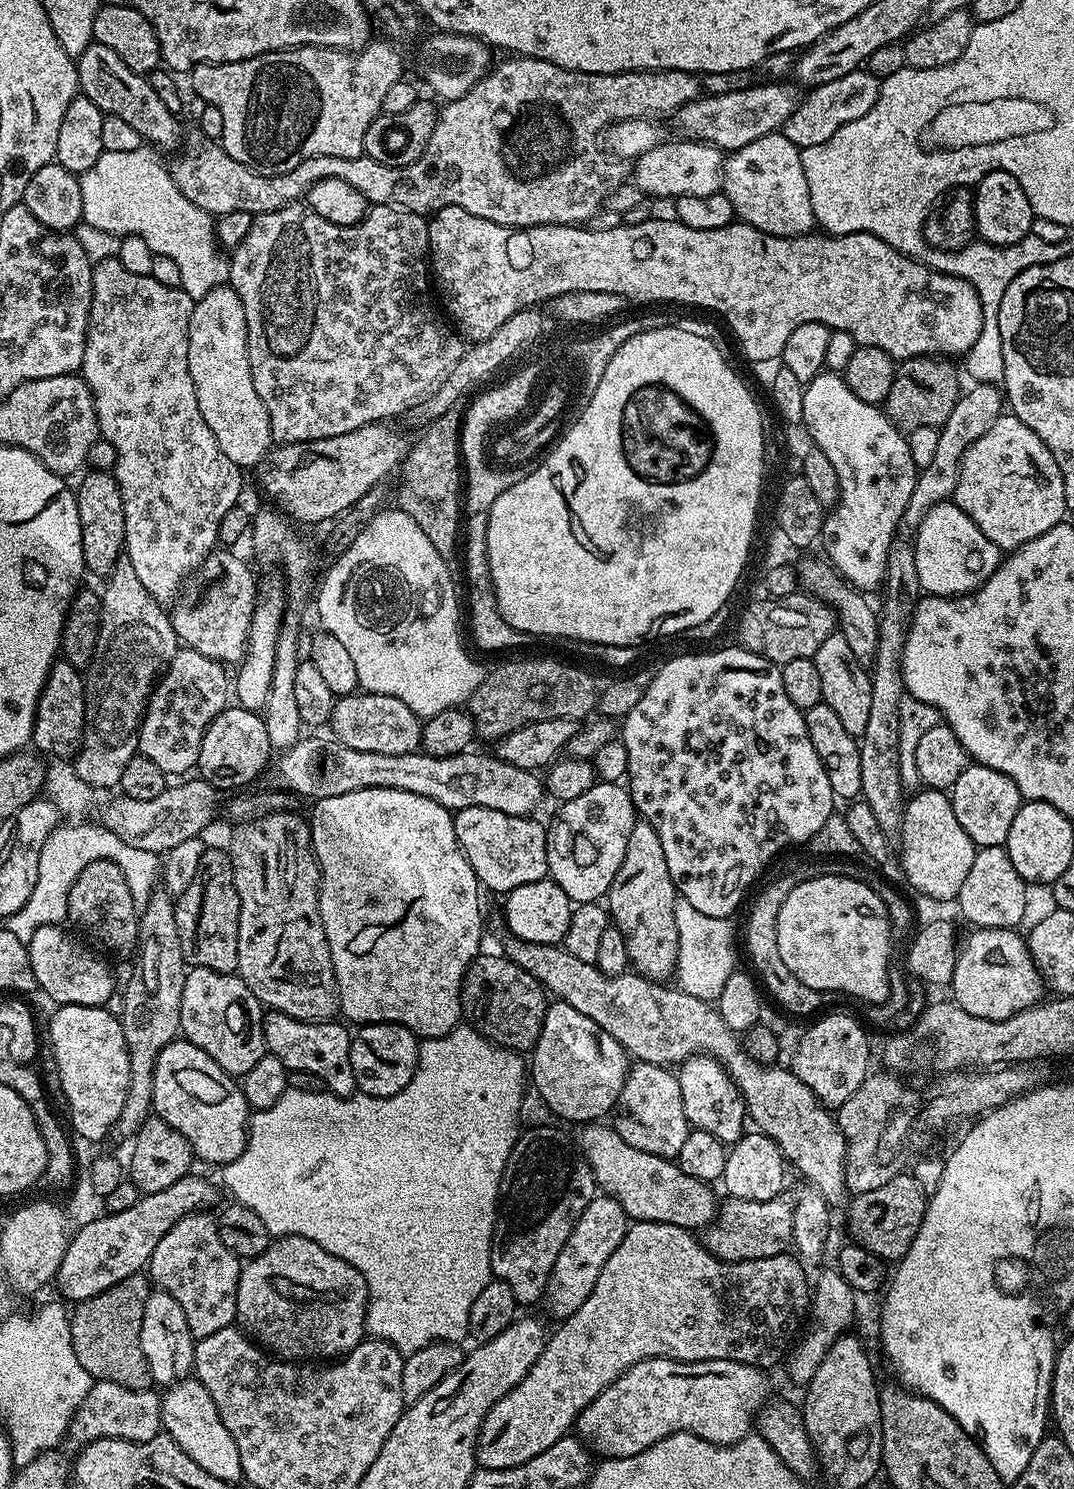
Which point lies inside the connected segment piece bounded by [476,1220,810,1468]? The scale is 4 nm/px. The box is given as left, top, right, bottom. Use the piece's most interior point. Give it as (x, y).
(662, 1294)

